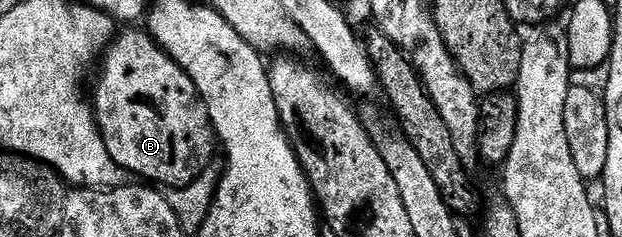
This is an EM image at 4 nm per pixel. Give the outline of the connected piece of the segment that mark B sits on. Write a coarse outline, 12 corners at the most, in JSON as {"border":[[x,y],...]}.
{"border":[[118,31],[93,117],[119,167],[184,188],[209,111],[148,31]]}

